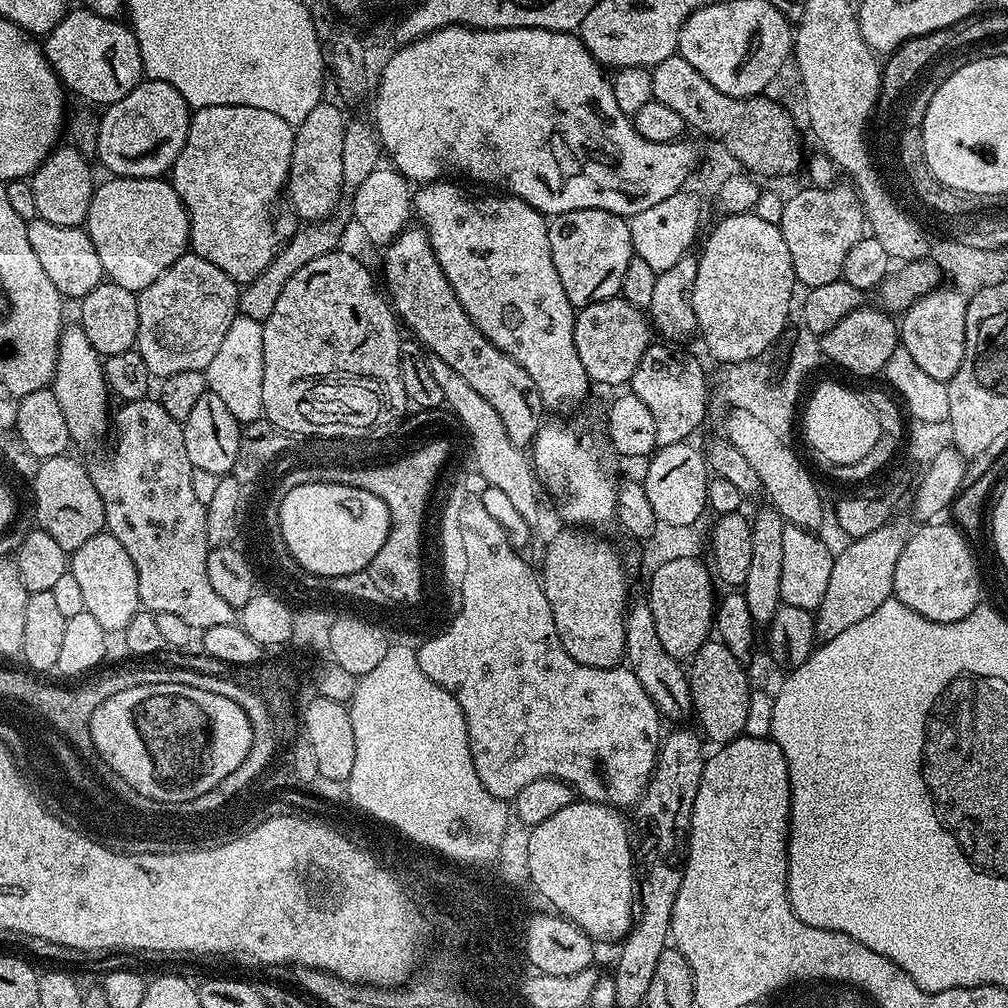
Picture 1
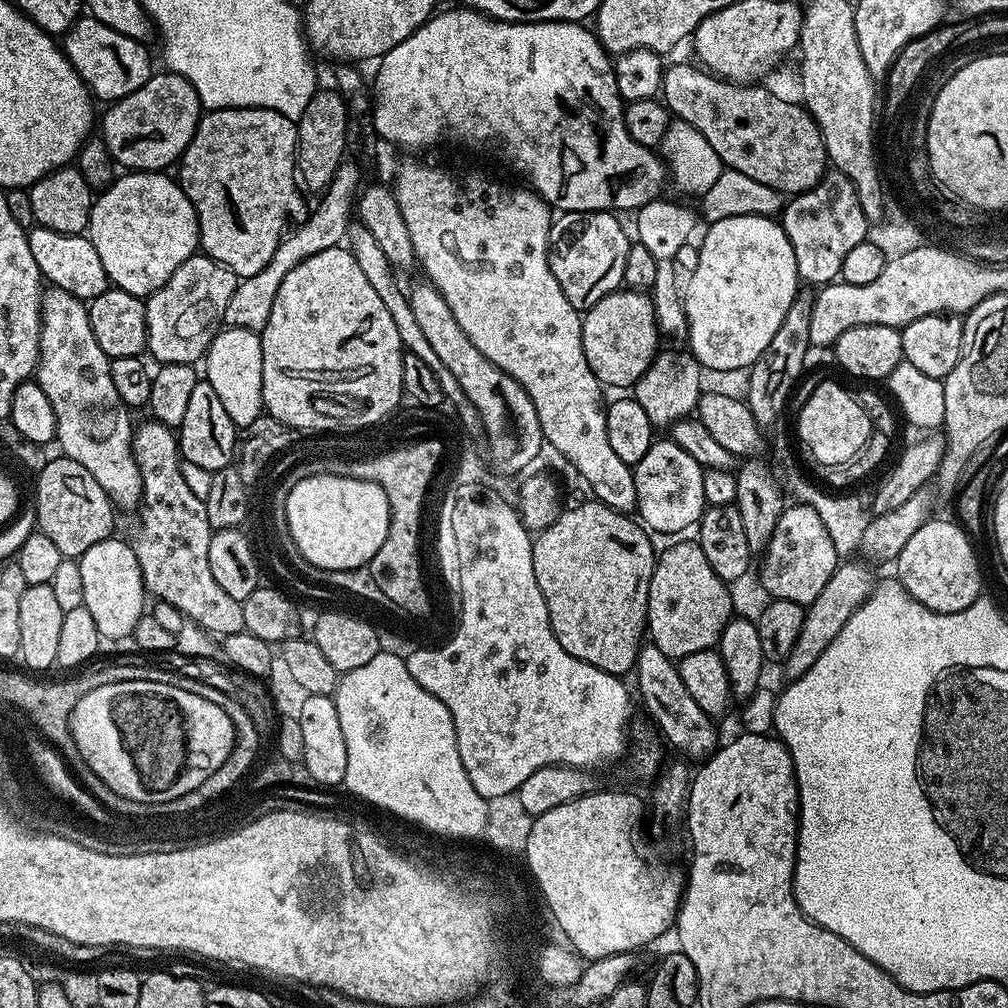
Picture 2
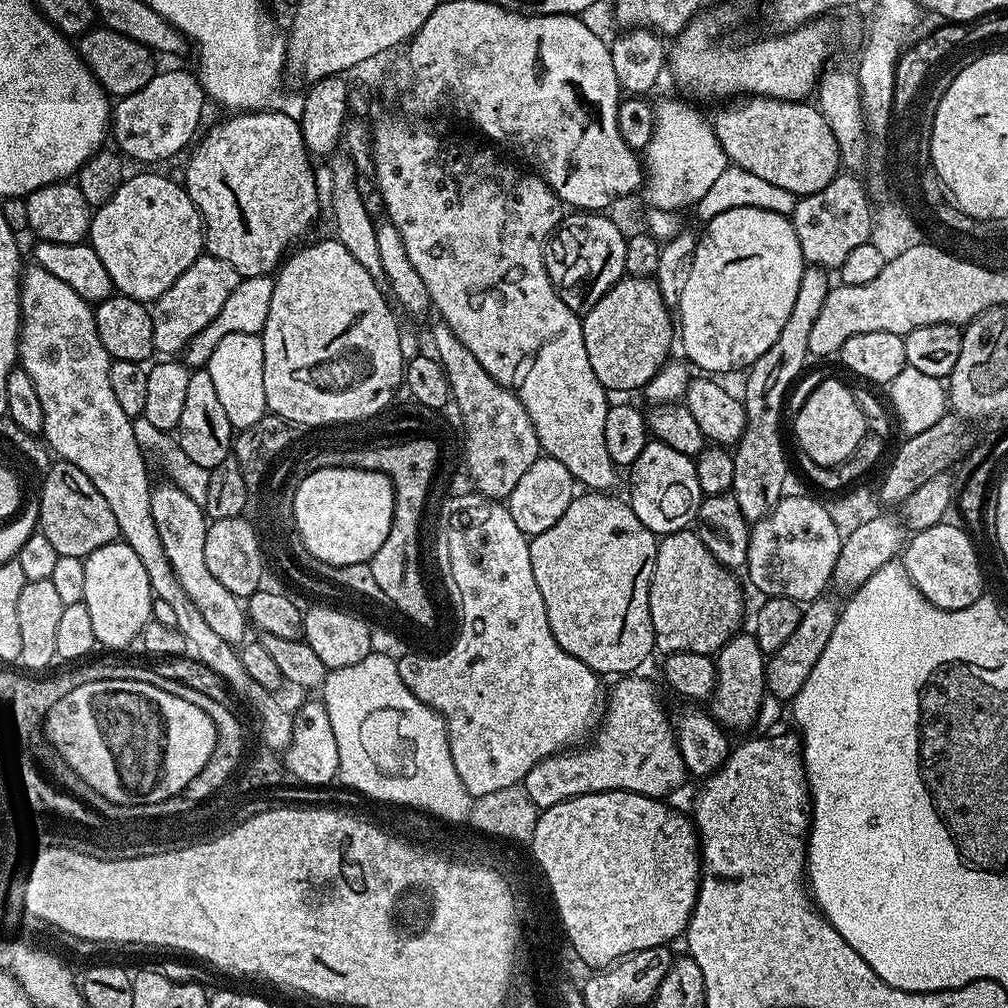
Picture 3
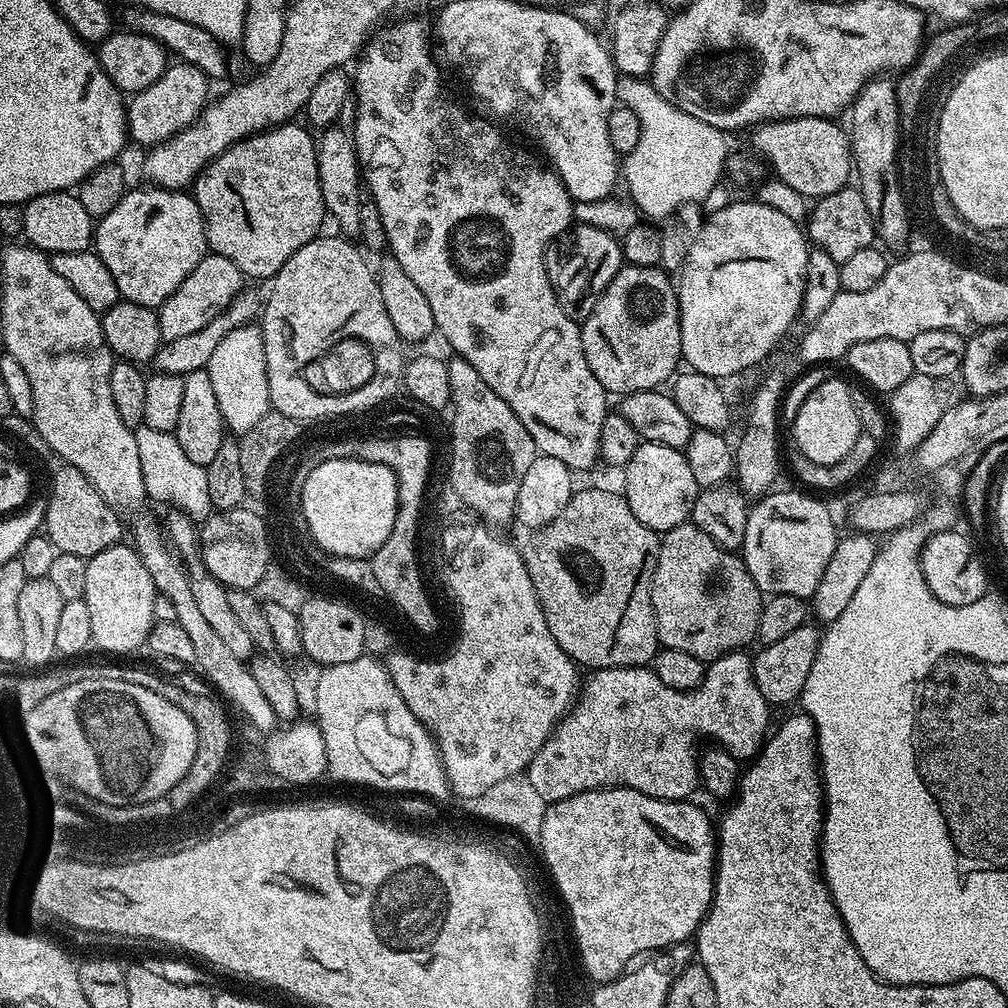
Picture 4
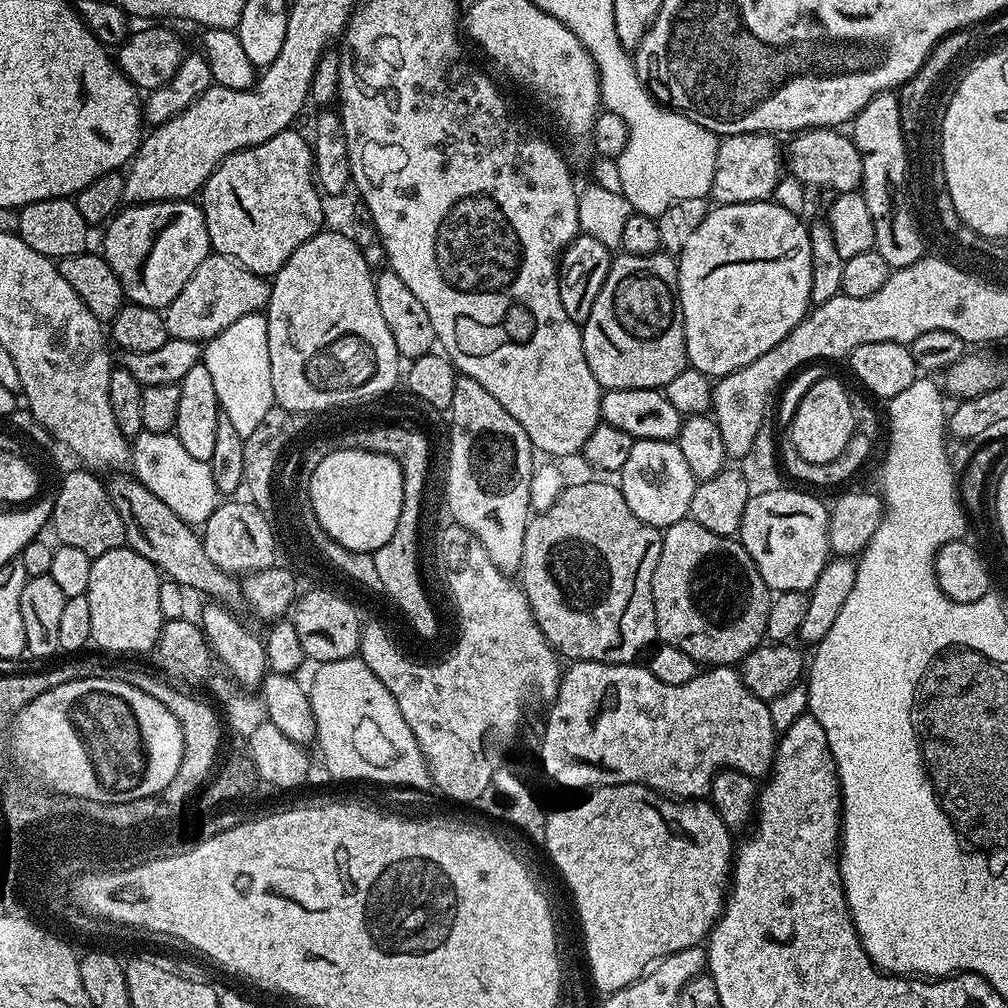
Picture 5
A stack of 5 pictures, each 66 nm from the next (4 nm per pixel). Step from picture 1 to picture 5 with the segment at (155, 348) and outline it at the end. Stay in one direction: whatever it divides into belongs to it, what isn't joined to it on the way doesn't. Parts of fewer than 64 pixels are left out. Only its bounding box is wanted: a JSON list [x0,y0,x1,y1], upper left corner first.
[163,254,270,341]

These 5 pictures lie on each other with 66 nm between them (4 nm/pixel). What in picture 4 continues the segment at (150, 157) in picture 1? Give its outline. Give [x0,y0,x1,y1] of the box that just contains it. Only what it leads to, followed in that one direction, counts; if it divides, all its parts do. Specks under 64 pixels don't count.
[127,62,209,150]

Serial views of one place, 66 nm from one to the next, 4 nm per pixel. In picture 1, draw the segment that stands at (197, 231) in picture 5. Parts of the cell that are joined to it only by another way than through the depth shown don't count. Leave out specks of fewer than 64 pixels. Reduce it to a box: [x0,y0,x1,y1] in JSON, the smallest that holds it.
[86,176,189,294]

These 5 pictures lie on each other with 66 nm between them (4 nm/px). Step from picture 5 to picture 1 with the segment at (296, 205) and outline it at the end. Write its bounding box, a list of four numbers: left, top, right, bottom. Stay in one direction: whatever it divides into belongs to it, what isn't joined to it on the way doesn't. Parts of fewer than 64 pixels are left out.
[170,106,295,286]

